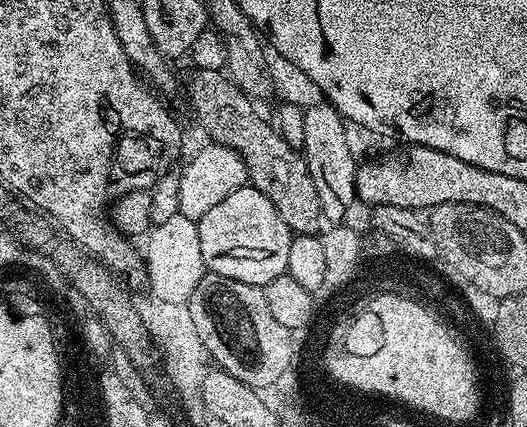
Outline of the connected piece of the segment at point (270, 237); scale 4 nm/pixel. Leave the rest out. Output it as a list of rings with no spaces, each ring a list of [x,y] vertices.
[[[248,185],[229,193],[197,222],[203,266],[210,274],[263,287],[286,272],[293,232],[281,221],[281,213],[273,209],[273,201],[256,187]]]

